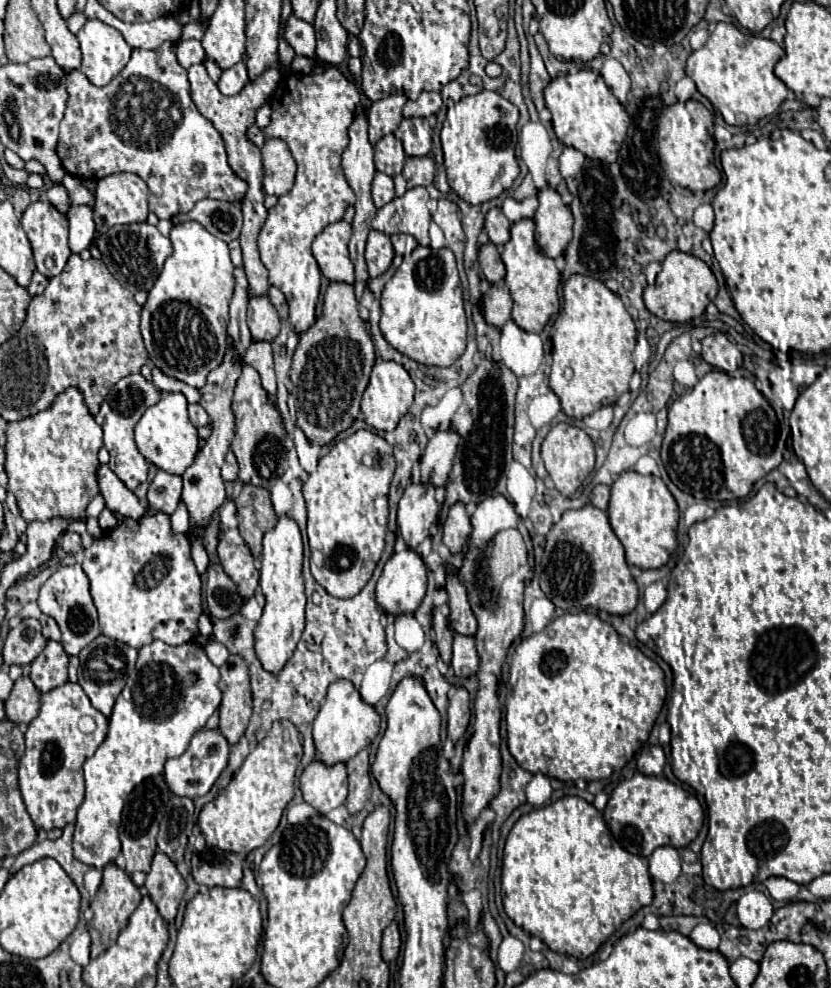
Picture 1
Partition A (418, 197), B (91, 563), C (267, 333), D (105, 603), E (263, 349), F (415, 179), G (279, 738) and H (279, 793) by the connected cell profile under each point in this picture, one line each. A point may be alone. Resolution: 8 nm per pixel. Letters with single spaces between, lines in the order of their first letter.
A
B D
C
E
F
G H

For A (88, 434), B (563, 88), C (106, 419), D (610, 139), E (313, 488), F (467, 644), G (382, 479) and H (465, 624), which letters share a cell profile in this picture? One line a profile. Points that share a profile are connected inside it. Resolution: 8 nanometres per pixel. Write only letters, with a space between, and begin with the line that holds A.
A
B D
C
E G
F
H

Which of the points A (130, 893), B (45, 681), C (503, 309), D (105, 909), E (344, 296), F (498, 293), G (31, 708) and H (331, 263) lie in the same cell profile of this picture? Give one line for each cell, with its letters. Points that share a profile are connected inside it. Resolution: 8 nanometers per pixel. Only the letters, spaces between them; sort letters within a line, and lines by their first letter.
A D
B
C F
E
G
H

